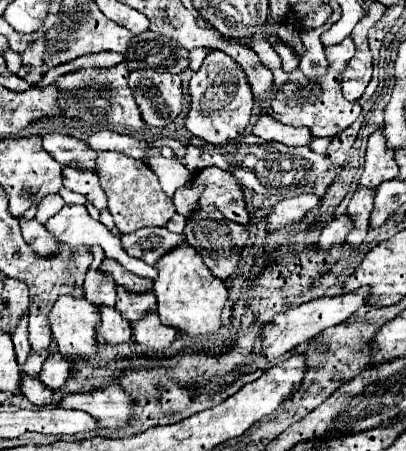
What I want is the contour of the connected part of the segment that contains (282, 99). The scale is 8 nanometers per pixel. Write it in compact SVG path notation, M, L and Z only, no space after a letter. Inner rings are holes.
M350 36L339 44L326 47L325 52L327 52L328 70L321 80L315 80L315 86L297 86L297 88L295 86L285 86L285 88L275 92L275 98L271 100L271 106L267 108L267 112L273 118L277 118L279 122L291 124L295 128L307 126L315 136L335 136L341 130L345 130L347 126L351 126L355 122L355 118L359 116L359 112L363 108L363 102L366 102L374 94L379 83L379 62L377 62L377 66L373 66L372 79L362 97L355 102L347 102L341 96L341 72L351 59Z

